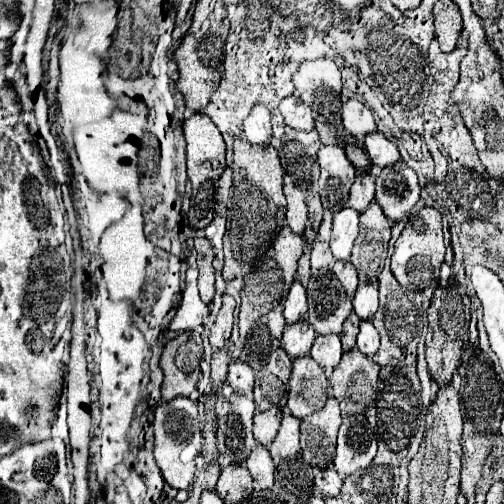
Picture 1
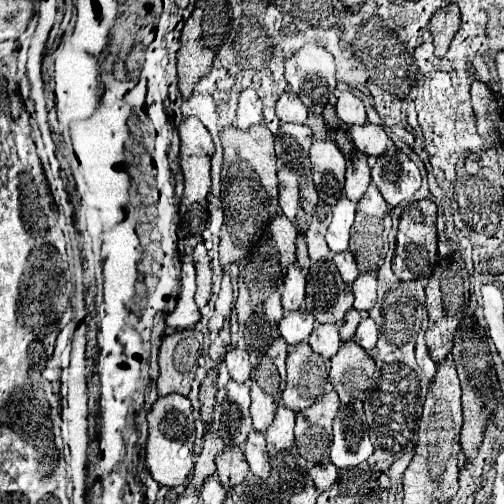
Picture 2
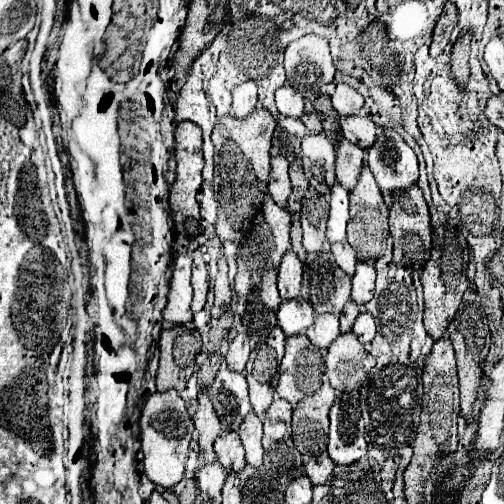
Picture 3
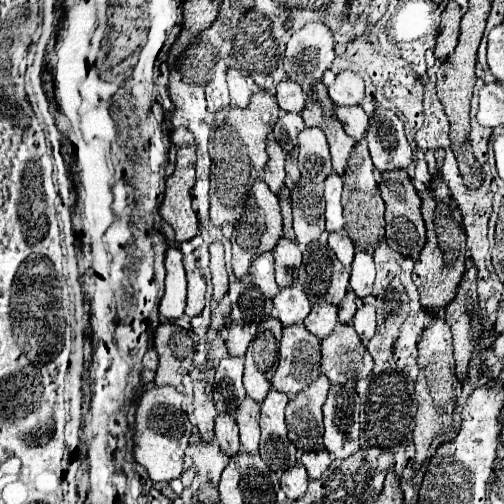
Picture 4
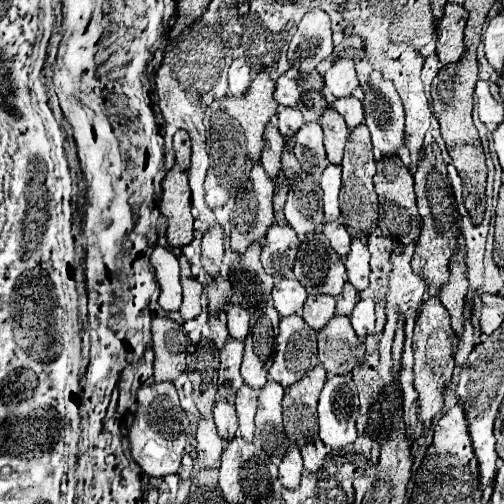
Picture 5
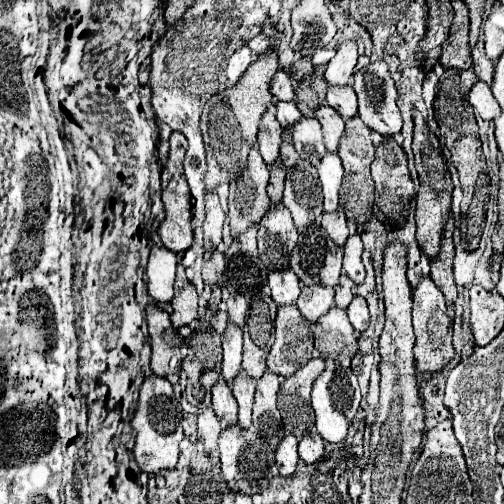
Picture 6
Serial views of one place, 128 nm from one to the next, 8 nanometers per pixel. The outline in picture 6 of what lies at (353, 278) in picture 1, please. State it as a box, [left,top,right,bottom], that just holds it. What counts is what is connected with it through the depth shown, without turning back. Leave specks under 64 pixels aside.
[322,212,348,246]

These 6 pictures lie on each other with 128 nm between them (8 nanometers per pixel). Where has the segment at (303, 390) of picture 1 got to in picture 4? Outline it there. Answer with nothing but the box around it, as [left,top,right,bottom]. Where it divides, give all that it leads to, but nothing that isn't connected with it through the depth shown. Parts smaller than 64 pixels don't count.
[272,324,320,398]

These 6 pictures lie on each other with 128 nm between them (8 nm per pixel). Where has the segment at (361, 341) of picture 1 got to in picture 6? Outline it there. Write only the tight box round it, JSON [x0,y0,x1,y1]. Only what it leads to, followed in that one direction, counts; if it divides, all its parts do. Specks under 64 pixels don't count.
[348,296,370,332]

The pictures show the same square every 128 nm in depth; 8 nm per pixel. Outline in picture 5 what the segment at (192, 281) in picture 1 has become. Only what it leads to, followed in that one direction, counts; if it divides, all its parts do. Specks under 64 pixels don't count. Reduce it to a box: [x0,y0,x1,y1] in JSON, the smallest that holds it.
[150,246,182,312]

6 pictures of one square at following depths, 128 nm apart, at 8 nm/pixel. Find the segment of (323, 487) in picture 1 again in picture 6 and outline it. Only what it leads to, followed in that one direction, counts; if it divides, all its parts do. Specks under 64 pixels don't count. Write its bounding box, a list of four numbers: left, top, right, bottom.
[298,432,324,464]

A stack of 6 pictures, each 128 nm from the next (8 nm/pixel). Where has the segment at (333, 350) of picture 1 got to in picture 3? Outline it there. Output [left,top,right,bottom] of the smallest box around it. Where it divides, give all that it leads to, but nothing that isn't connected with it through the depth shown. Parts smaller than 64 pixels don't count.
[306,316,340,350]

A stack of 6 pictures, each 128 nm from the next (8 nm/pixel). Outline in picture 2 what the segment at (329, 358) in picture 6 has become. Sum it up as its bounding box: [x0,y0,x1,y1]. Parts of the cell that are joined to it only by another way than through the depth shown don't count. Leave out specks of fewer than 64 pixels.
[330,342,376,404]

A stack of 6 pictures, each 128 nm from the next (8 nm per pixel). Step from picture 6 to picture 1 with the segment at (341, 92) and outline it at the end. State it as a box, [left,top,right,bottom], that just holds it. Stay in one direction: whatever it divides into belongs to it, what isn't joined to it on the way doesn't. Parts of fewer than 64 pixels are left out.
[364,132,400,168]

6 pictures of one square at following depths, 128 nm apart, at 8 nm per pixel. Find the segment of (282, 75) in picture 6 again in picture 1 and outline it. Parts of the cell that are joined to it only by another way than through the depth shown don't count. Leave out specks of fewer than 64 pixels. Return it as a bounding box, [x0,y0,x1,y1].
[280,96,314,130]

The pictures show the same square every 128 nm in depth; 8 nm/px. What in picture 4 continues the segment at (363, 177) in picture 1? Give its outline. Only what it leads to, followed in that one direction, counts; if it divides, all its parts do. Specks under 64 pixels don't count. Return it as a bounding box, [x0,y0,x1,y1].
[324,118,354,176]

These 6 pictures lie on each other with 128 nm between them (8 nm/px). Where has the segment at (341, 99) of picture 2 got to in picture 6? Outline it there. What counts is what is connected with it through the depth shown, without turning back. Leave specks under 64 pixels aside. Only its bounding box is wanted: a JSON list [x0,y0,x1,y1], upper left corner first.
[324,42,358,86]

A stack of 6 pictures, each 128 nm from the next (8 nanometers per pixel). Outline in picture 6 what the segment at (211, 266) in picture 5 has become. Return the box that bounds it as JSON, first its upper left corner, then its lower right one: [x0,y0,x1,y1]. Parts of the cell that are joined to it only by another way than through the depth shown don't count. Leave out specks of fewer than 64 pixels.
[204,194,224,252]

